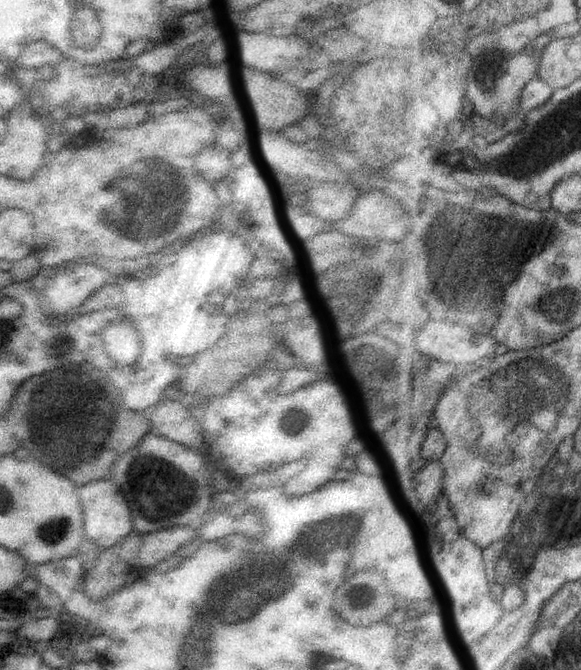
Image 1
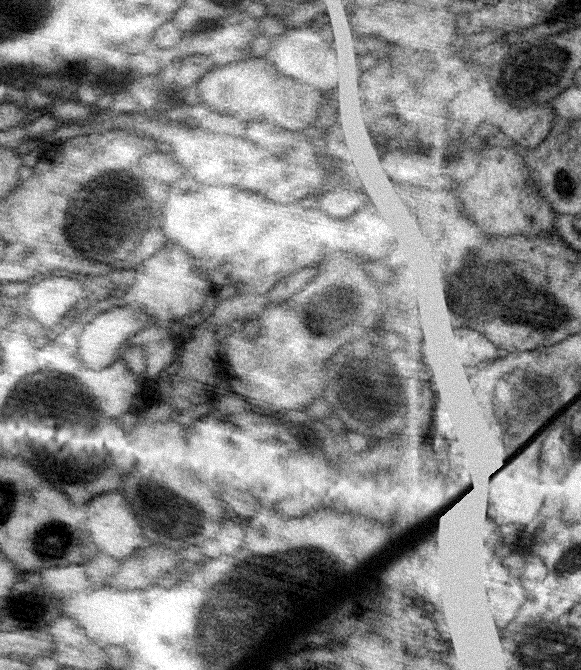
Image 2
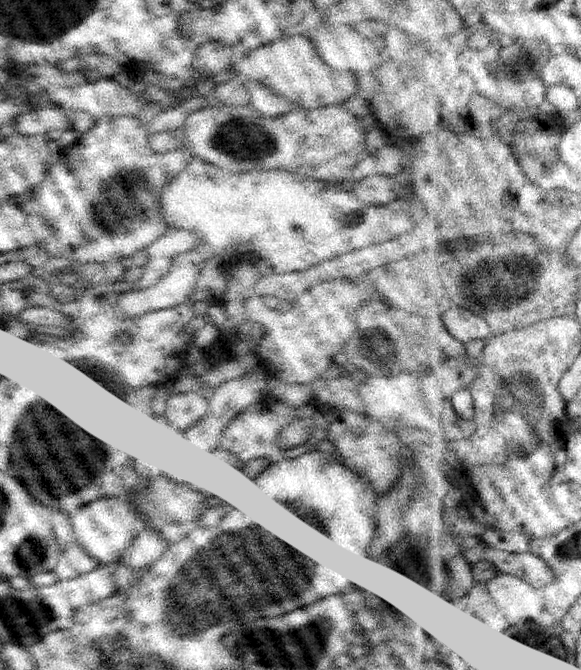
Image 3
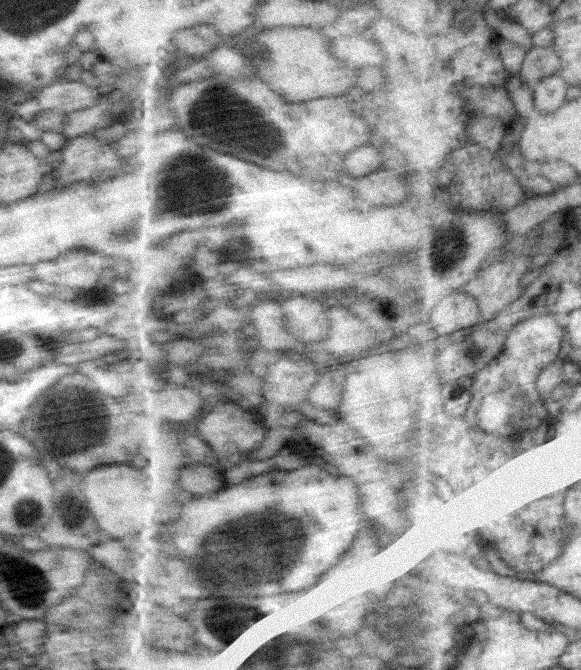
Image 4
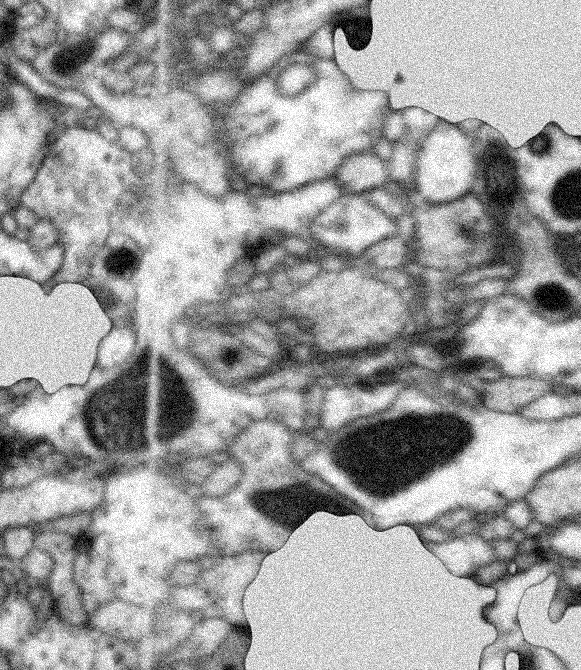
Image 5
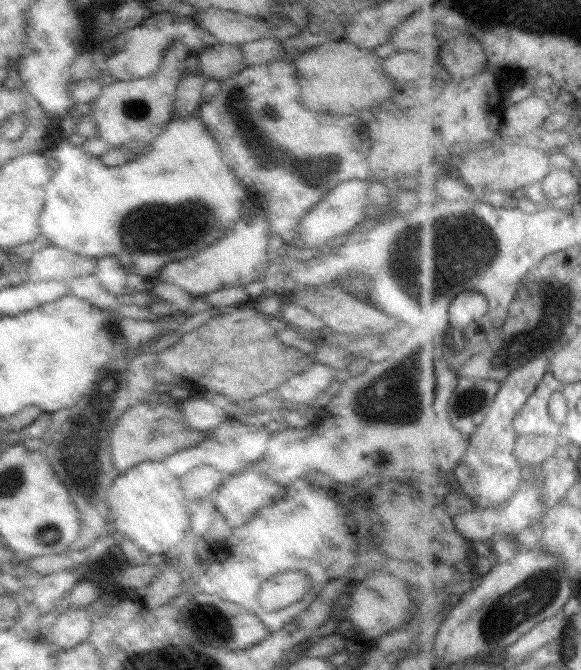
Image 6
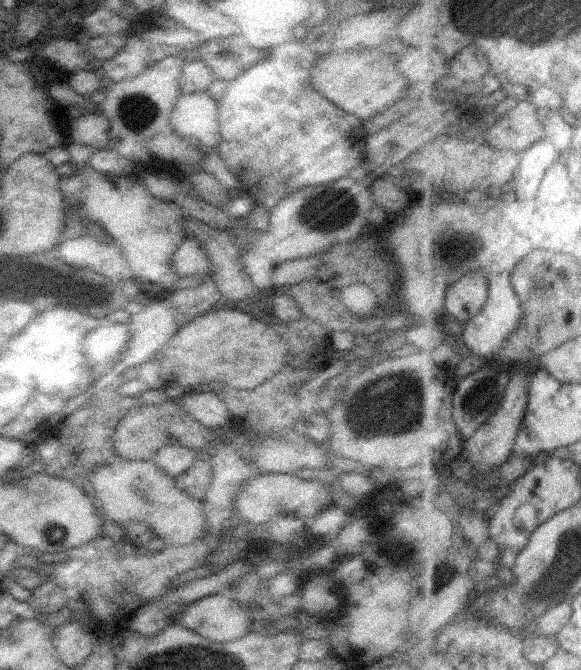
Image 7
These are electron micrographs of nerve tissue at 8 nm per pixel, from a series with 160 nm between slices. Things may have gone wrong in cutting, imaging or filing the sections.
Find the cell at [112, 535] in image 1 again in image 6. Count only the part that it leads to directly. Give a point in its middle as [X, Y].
[146, 503]

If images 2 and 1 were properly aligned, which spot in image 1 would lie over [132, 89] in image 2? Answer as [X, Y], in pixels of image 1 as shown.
[165, 77]

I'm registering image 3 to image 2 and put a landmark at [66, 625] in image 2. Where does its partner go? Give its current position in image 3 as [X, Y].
[46, 634]

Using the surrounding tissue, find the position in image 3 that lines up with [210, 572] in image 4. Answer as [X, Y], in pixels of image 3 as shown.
[213, 594]

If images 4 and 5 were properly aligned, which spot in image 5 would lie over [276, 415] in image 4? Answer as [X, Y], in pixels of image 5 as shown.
[304, 243]

